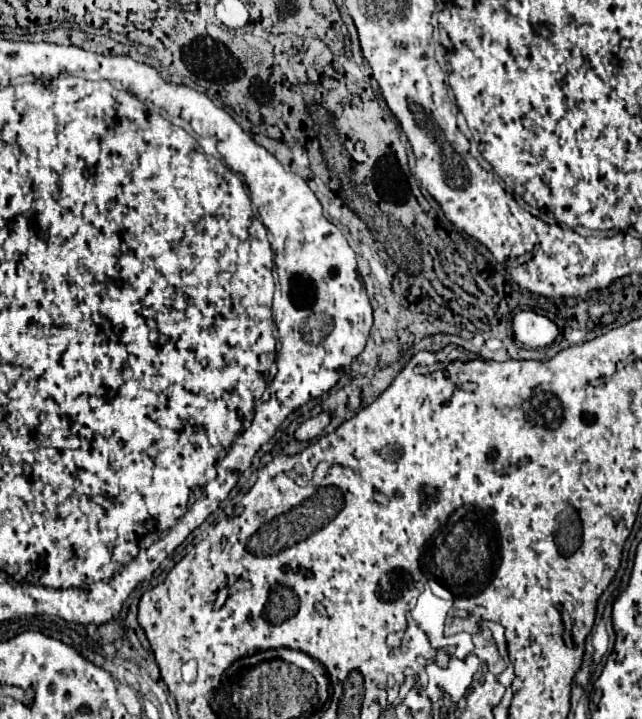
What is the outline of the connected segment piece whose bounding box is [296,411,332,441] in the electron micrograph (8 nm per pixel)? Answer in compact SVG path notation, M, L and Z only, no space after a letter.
M324 411L324 413L316 415L316 417L310 417L308 421L304 421L304 423L298 427L296 439L300 439L300 441L310 441L310 439L318 437L318 435L324 431L324 427L330 423L330 419L332 419L332 413L330 413L330 411Z

